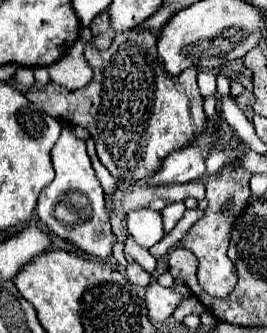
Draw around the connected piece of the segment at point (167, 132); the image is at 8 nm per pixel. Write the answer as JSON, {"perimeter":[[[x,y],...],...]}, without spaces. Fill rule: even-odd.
{"perimeter":[[[131,28],[127,32],[117,32],[107,50],[97,50],[91,38],[85,44],[83,56],[91,64],[95,76],[85,88],[67,90],[61,84],[49,82],[45,86],[33,86],[25,94],[27,100],[41,108],[45,114],[87,128],[91,132],[91,138],[95,140],[101,164],[119,182],[135,182],[141,178],[149,178],[153,172],[161,168],[165,156],[169,156],[173,150],[187,146],[193,140],[193,136],[207,126],[207,118],[203,112],[203,96],[197,88],[197,68],[191,66],[176,77],[165,72],[157,56],[157,38],[159,36],[149,30]]]}

